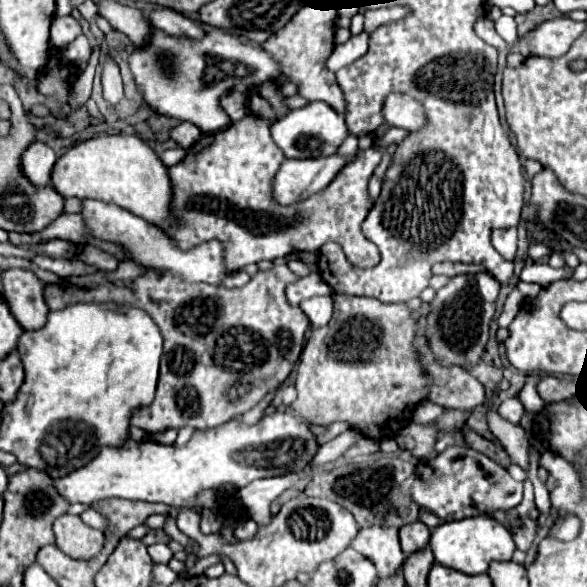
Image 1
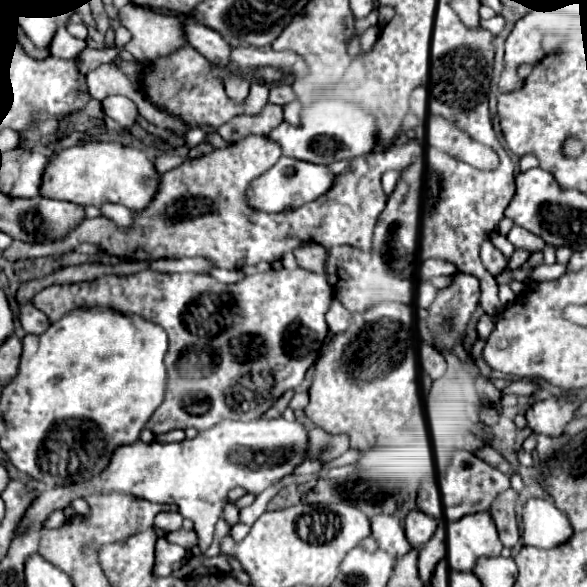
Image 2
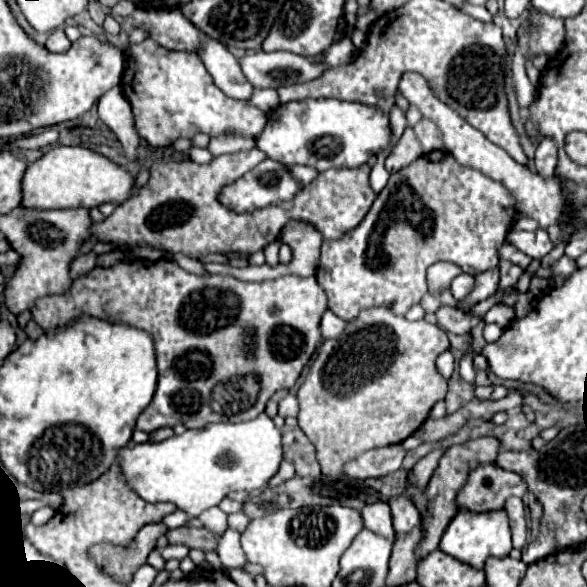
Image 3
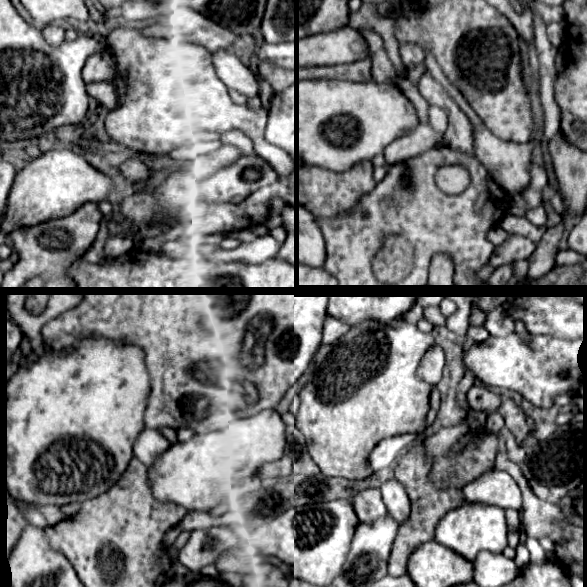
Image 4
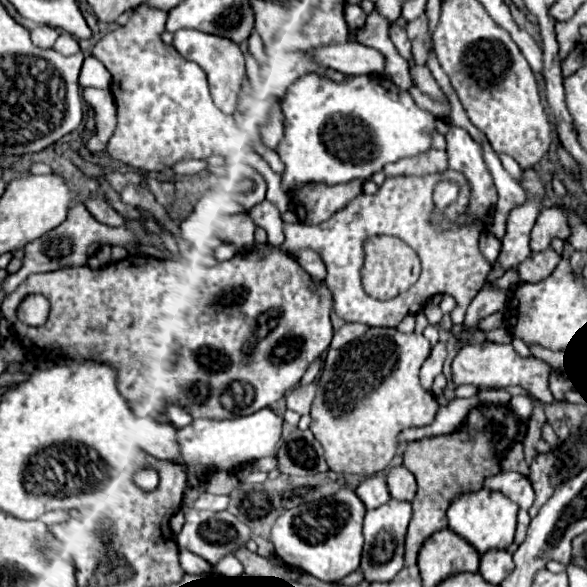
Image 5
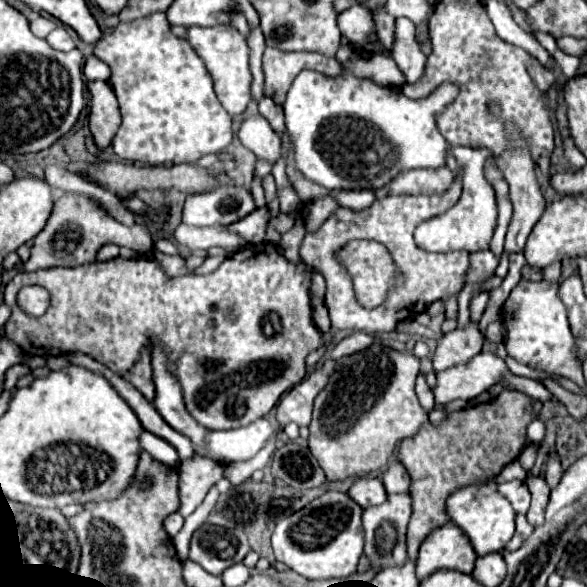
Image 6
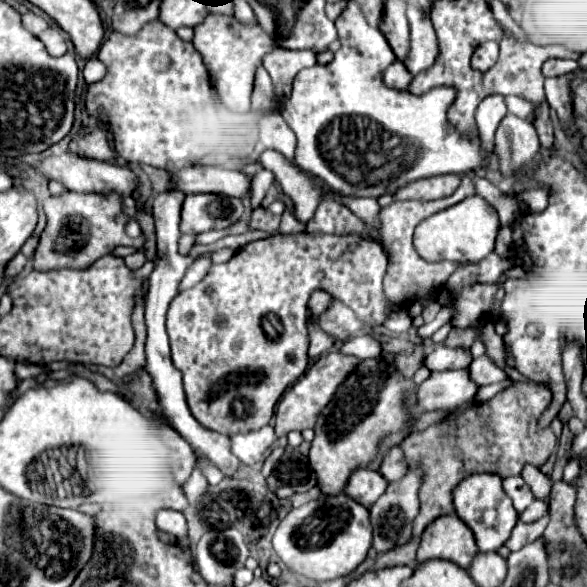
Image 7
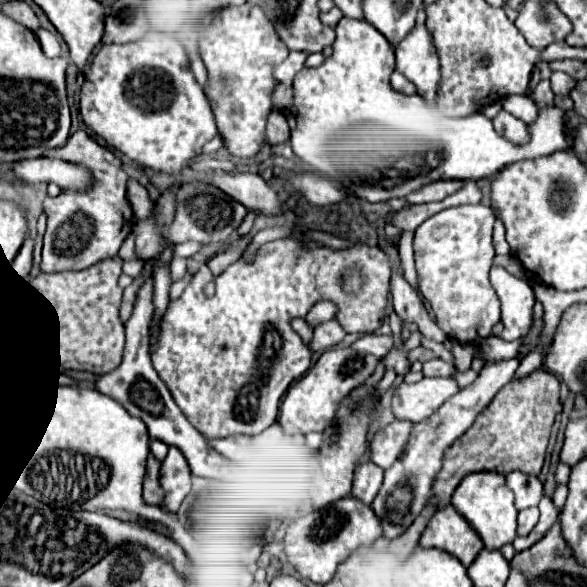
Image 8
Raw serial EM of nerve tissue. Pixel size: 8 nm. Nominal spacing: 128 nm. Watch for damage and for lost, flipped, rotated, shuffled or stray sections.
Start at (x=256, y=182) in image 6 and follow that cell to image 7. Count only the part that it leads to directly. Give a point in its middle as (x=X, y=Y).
(x=261, y=220)

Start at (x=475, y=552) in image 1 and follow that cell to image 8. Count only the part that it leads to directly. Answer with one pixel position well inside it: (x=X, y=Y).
(x=483, y=498)

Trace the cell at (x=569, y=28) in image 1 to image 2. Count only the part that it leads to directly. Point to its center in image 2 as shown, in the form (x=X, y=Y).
(x=552, y=43)

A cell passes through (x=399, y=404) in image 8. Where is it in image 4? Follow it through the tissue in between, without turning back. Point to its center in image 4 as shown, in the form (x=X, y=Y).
(x=538, y=370)

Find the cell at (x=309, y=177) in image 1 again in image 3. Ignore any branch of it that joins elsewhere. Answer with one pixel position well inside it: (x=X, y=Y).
(x=270, y=182)

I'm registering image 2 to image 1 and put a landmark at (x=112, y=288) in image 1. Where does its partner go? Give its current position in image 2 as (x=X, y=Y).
(x=117, y=288)

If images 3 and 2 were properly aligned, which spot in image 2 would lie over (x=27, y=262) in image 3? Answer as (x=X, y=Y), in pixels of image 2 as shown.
(x=30, y=262)

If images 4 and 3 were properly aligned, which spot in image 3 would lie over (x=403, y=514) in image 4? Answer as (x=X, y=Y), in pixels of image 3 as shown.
(x=409, y=517)

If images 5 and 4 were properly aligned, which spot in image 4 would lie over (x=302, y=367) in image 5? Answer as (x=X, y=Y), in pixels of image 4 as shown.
(x=294, y=371)

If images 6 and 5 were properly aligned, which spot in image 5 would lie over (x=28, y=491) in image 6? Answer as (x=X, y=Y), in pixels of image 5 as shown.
(x=25, y=498)

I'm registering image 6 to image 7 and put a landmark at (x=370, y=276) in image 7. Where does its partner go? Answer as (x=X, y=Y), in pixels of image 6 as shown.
(x=370, y=276)

